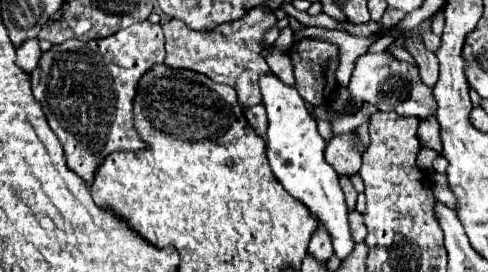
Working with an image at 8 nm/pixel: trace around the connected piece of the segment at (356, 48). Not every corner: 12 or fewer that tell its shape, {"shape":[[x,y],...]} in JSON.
{"shape":[[302,27],[294,39],[330,39],[340,47],[336,79],[350,83],[354,61],[368,51],[374,37],[358,37],[346,31]]}

